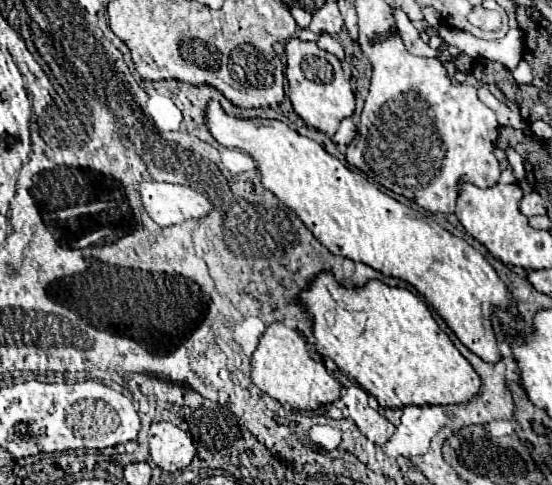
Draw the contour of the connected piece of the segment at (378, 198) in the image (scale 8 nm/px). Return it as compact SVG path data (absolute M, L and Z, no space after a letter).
M216 101L208 105L206 115L208 115L208 127L210 127L212 137L224 147L236 147L236 149L250 153L252 159L260 167L262 185L270 189L286 207L290 207L330 253L352 259L352 261L366 263L386 277L396 277L396 279L410 283L412 287L416 287L420 295L426 297L426 301L438 311L438 315L448 323L454 335L472 353L476 353L482 361L490 365L496 365L502 359L502 353L498 349L498 337L492 325L494 307L510 311L514 319L520 319L520 317L518 313L514 313L514 301L510 301L510 289L506 289L504 281L496 275L496 271L482 257L480 251L470 247L464 239L454 237L452 233L442 229L438 223L422 217L412 207L378 191L378 187L374 187L366 179L364 173L356 173L348 169L336 157L328 155L316 141L298 135L282 121L236 119L236 117L226 115Z

